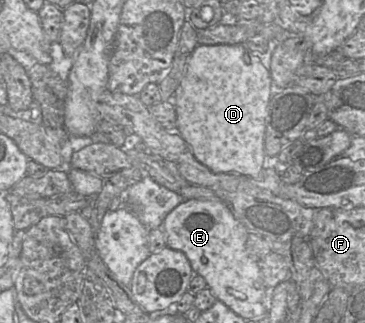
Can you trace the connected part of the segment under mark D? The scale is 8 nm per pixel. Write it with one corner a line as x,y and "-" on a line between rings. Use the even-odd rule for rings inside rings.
243,44
198,45
190,55
183,78
171,99
176,110
178,134
190,147
194,157
211,172
257,178
263,170
266,156
264,151
266,118
269,114
269,103
273,95
275,95
275,87
269,70
263,65
260,57
252,51
249,51

